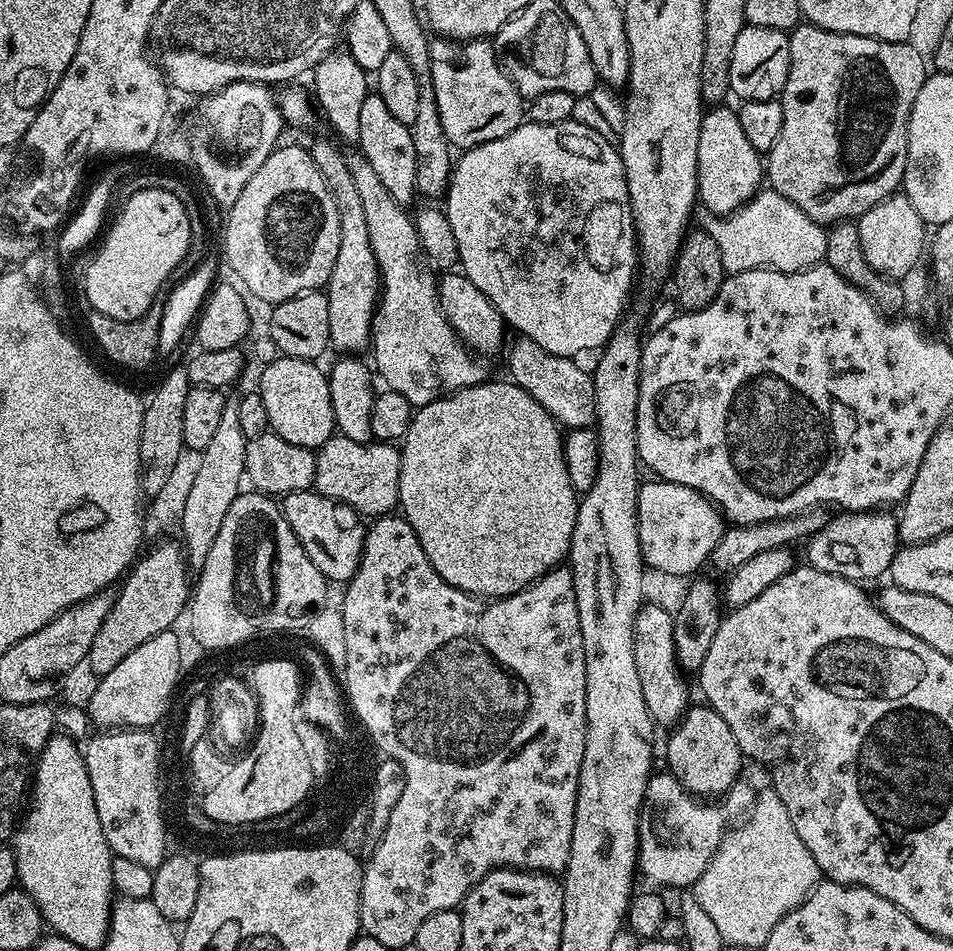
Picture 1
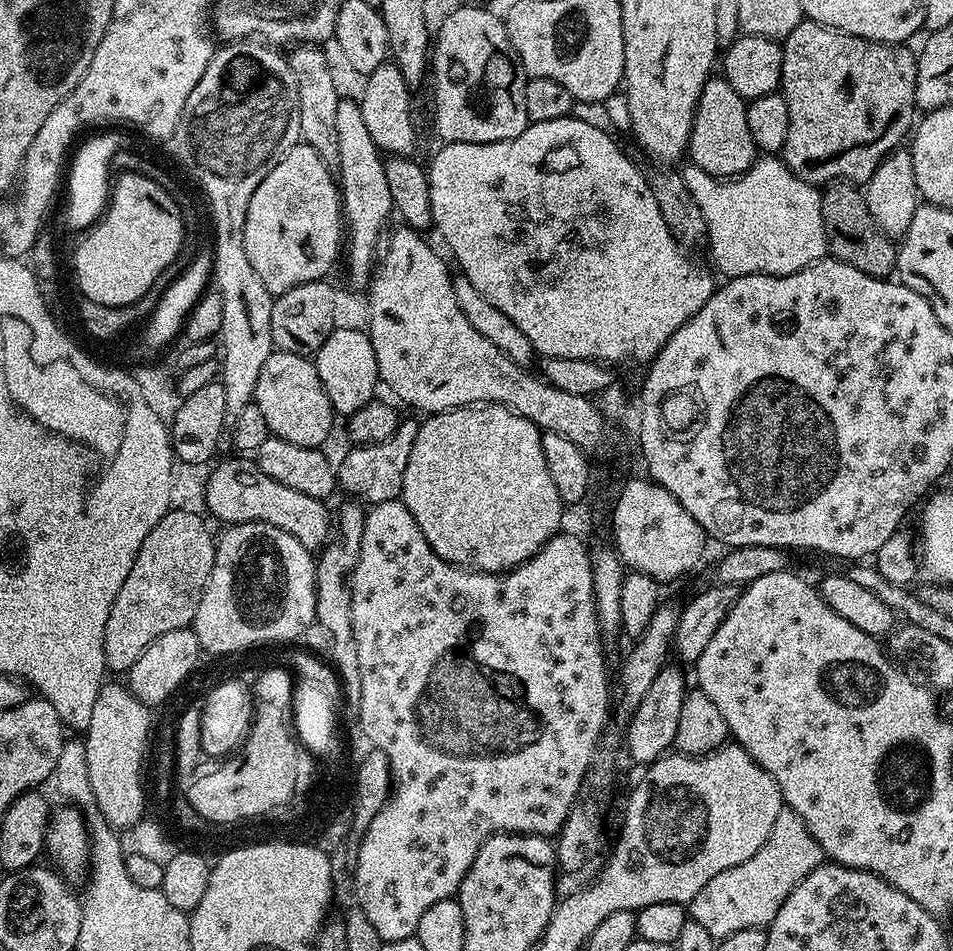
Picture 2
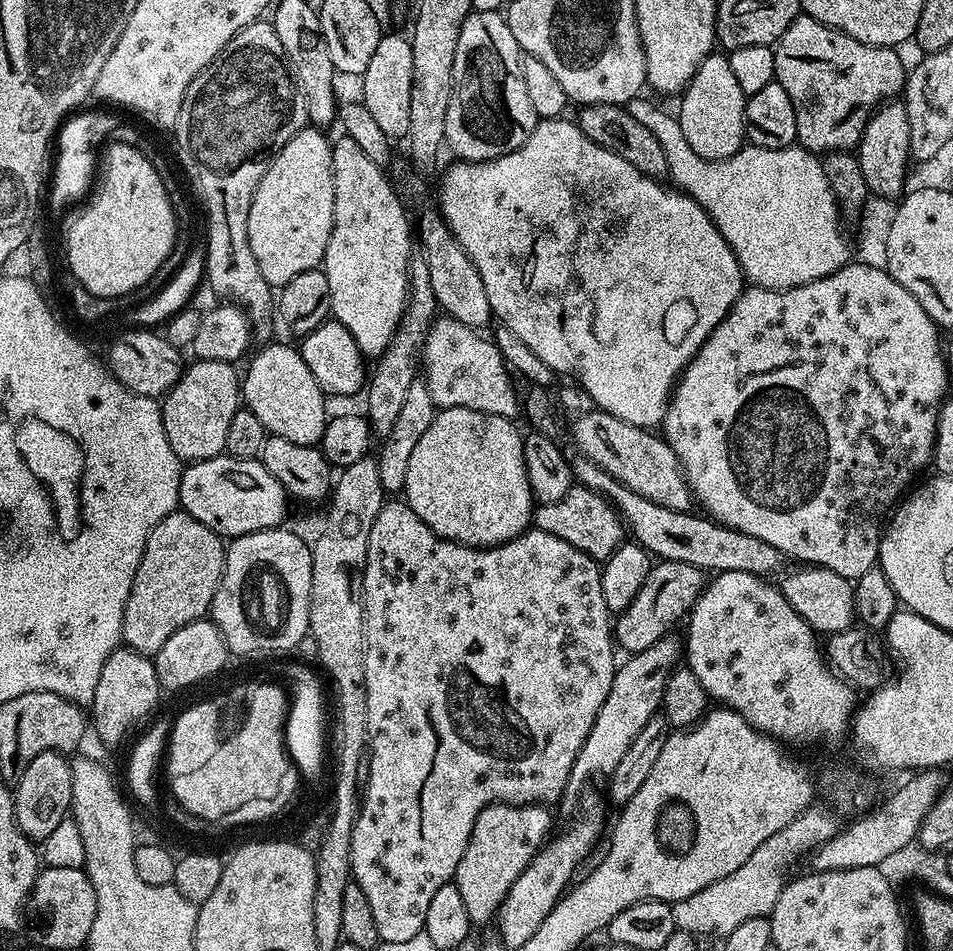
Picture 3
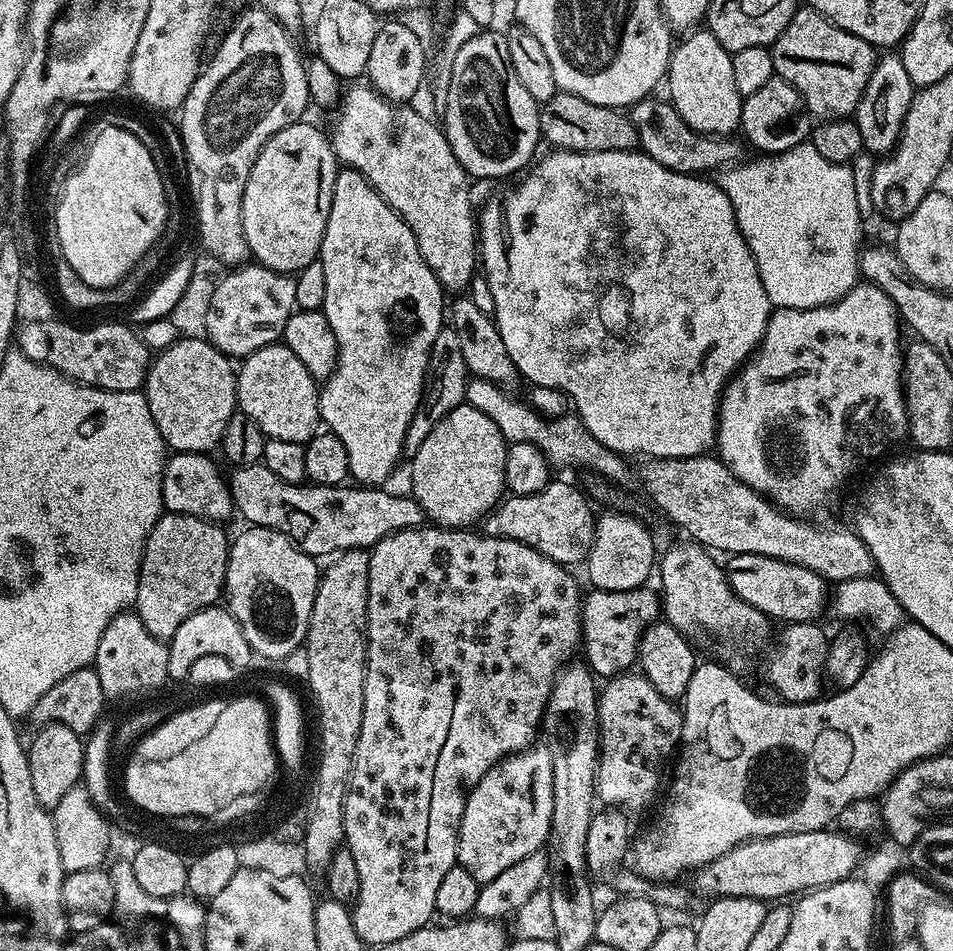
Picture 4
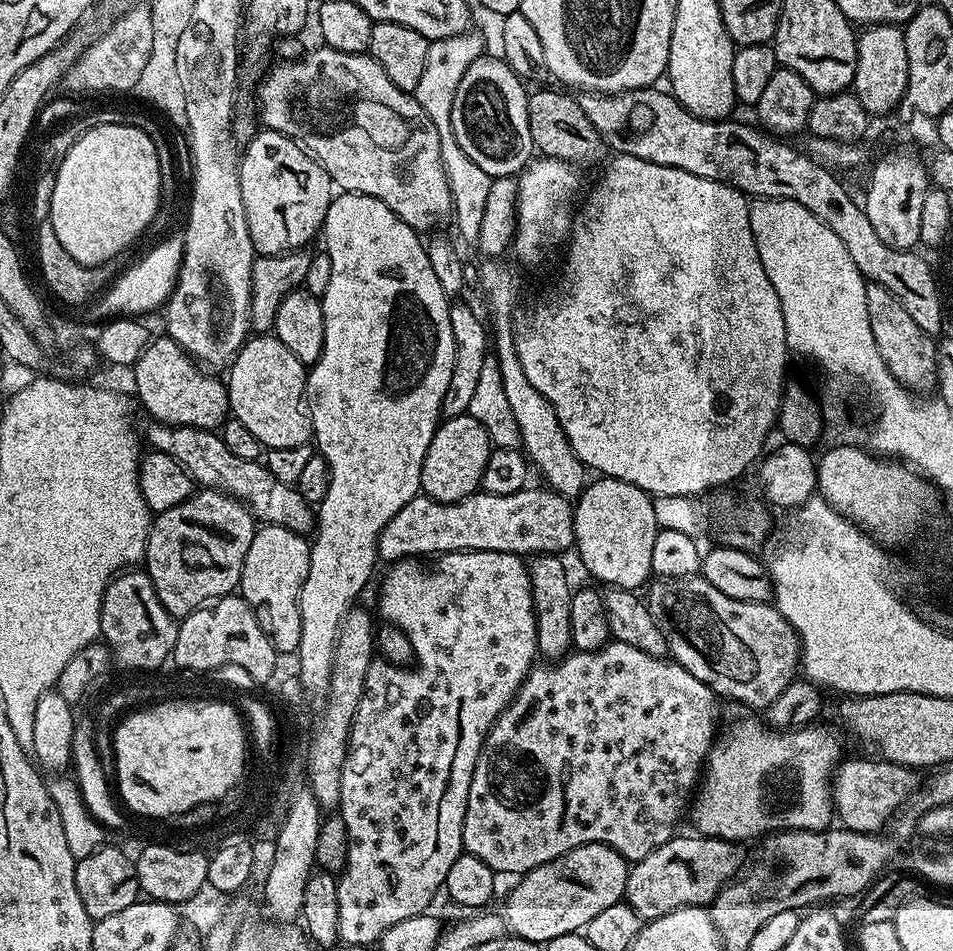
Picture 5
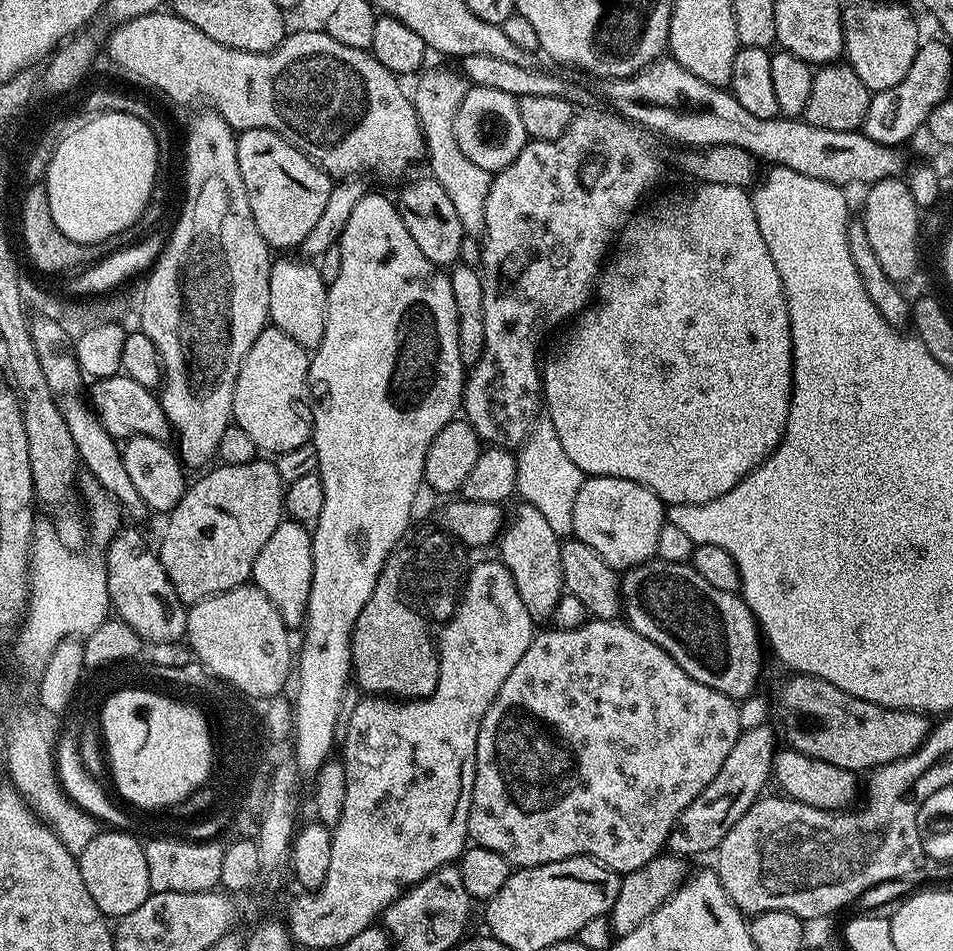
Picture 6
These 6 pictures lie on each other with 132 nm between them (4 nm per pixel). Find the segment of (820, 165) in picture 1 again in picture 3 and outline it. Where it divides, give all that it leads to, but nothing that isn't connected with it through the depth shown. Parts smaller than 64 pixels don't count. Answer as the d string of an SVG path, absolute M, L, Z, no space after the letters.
M797 16L774 45L775 83L790 94L794 102L794 122L798 122L796 138L799 147L810 152L846 152L860 143L868 117L881 104L899 97L904 91L906 64L900 61L896 48L883 48L866 42L858 42L836 28L818 22L812 16Z

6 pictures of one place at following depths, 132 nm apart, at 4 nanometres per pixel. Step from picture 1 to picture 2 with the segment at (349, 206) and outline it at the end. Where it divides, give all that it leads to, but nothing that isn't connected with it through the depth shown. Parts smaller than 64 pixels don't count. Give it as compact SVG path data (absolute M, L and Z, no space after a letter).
M296 46L287 53L287 58L290 70L294 70L294 82L298 82L300 139L311 146L314 154L318 154L318 158L322 158L329 172L339 173L337 115L338 102L342 97L335 89L333 79L330 78L323 47Z

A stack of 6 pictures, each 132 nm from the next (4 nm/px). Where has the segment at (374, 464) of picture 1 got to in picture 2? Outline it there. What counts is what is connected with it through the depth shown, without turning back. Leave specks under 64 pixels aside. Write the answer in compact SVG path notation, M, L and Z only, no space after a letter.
M404 418L401 419L398 430L394 430L394 434L386 442L349 447L344 461L338 464L339 487L345 488L352 495L349 497L359 498L368 506L397 499L402 490L402 478L406 474L406 462L410 462L410 450L419 429L417 421Z

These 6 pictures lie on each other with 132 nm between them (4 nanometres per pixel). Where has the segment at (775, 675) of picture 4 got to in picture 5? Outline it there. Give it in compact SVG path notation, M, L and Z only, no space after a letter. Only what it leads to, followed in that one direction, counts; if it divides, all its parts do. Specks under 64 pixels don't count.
M693 574L690 576L662 576L653 579L647 585L646 603L650 614L654 618L654 622L658 622L658 630L662 630L662 634L666 638L666 646L668 647L668 656L675 660L677 664L681 664L686 670L690 670L690 674L694 674L694 678L698 678L698 682L705 684L707 688L712 689L717 697L729 696L732 700L737 700L740 704L745 704L745 709L756 710L752 708L760 708L766 710L774 702L774 698L778 698L778 694L782 694L782 690L786 690L786 686L790 686L793 680L797 679L798 669L801 667L800 662L800 636L794 630L794 626L790 626L790 622L786 622L784 615L776 608L775 603L765 602L742 602L738 598L729 598L726 594L722 594L722 590L718 590L714 586L710 586L710 582L706 582L703 575Z

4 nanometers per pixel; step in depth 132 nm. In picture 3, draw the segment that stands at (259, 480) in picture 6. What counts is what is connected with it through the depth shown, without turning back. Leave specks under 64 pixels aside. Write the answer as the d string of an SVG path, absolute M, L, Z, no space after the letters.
M177 510L162 518L162 522L150 530L150 538L146 538L146 550L142 562L138 562L130 598L126 598L123 643L152 658L166 646L170 634L182 630L182 626L190 622L205 619L224 573L225 551L226 544L221 536L202 526L202 522L188 512Z

